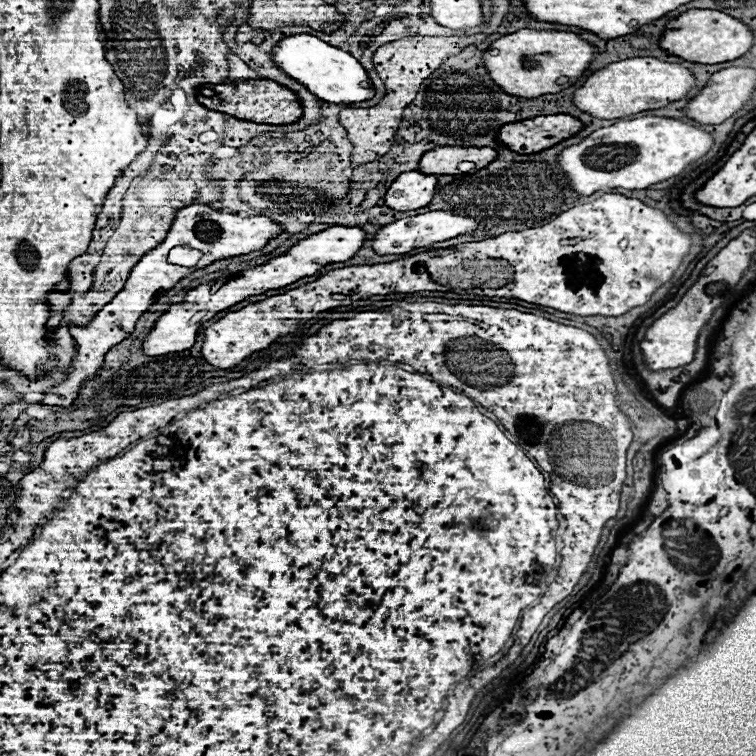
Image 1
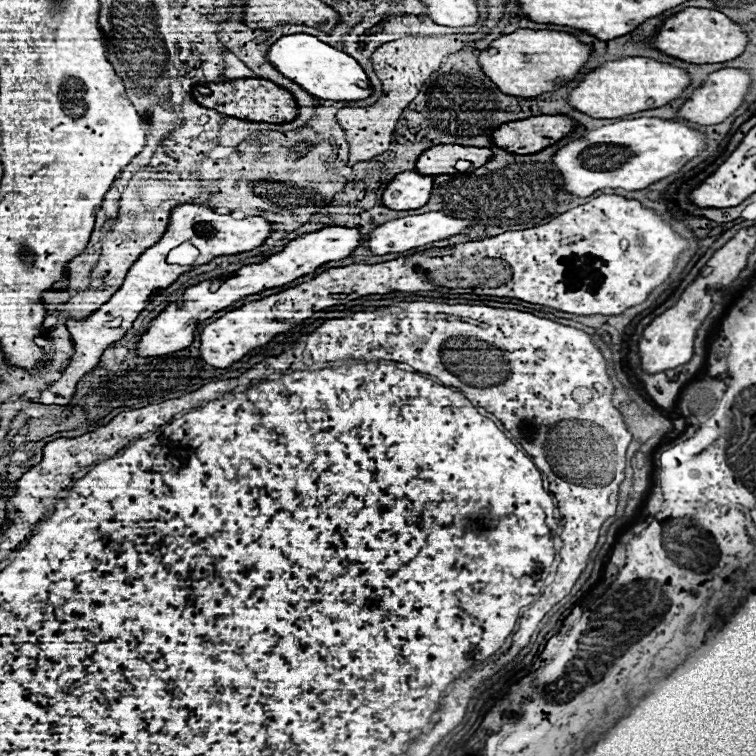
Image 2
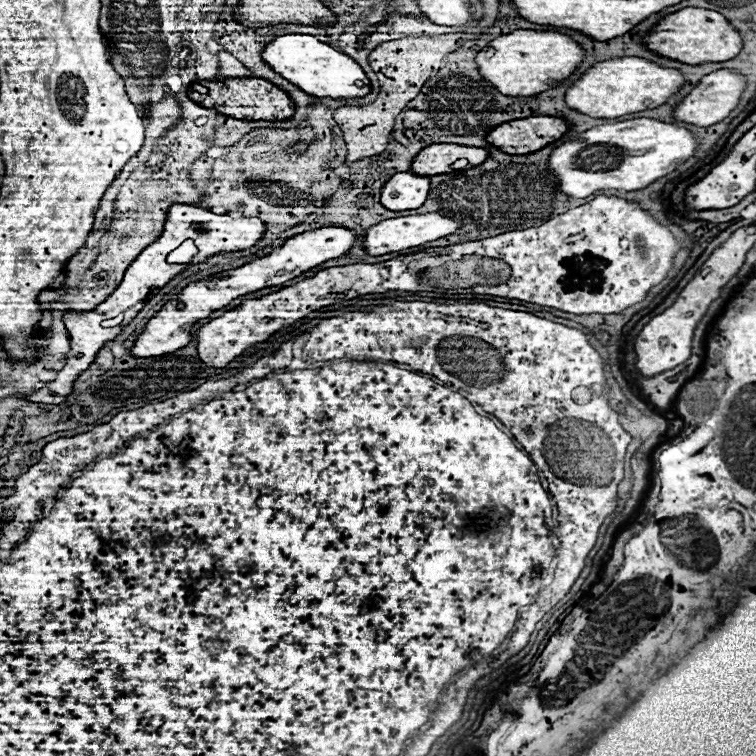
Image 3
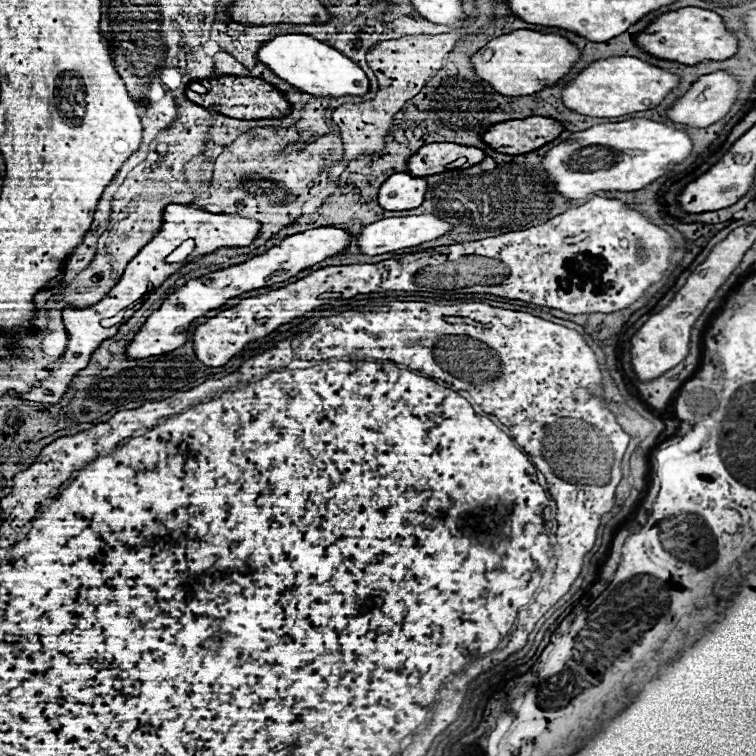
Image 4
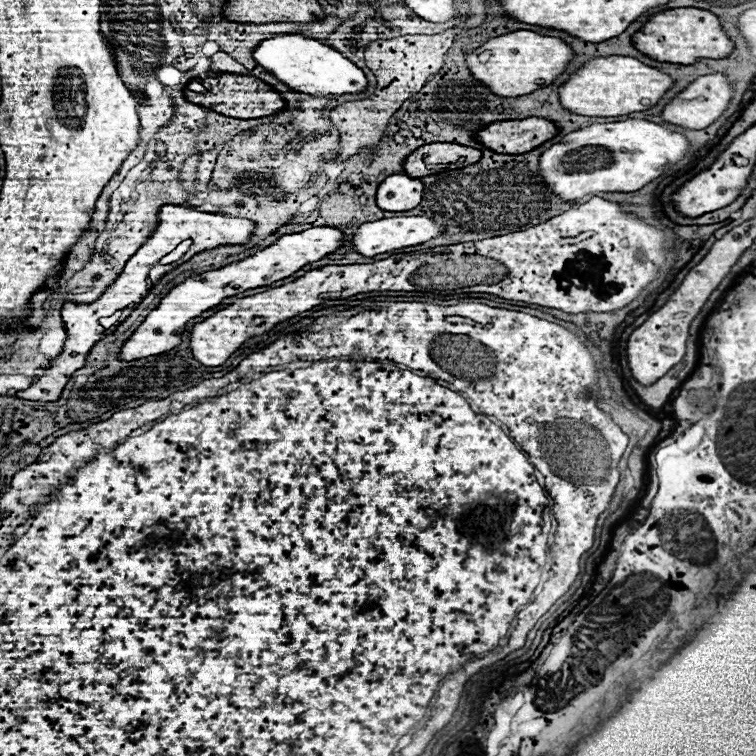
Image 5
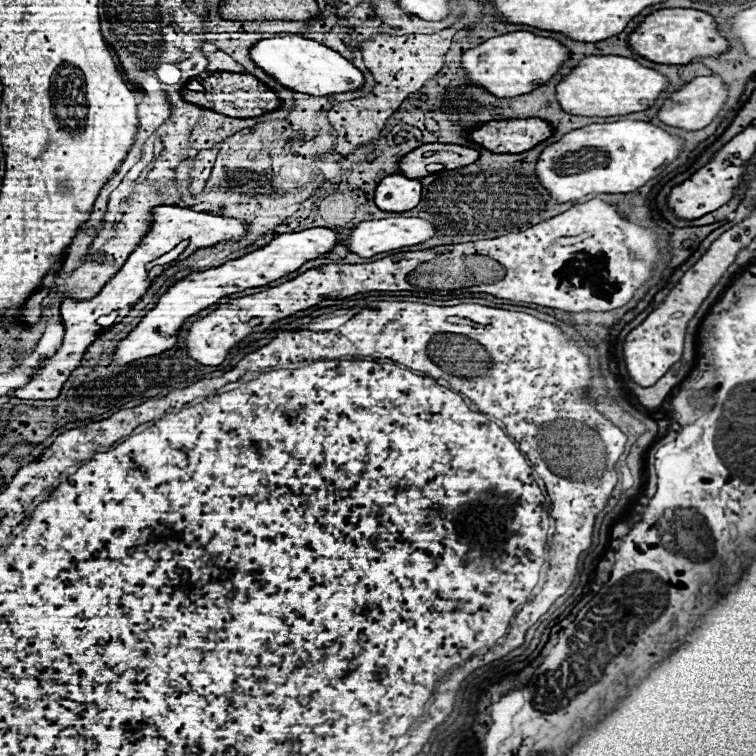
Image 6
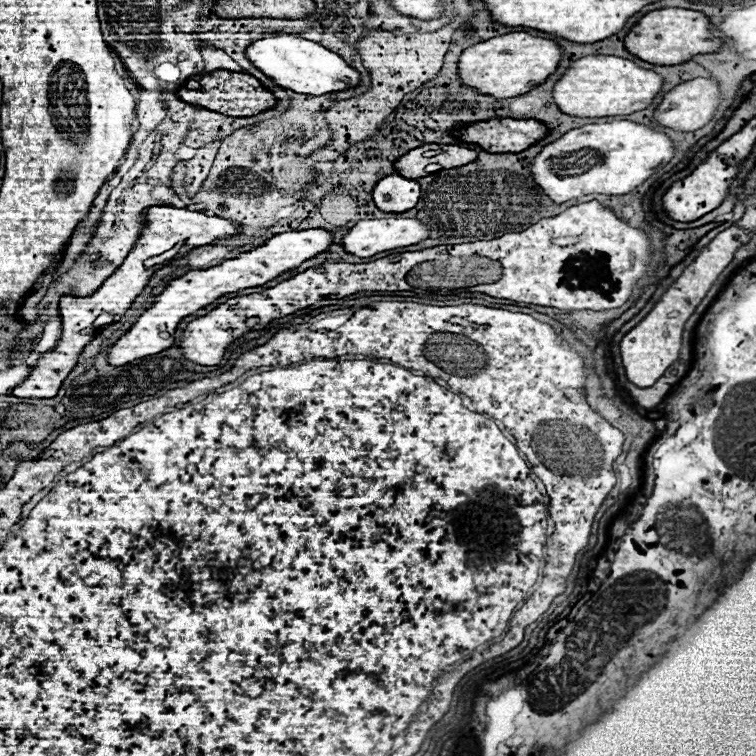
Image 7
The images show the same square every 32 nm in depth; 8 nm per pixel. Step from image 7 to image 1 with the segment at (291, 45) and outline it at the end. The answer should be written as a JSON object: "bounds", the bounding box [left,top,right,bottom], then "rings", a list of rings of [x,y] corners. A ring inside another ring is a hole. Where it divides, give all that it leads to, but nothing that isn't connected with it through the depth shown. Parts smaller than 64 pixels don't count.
{"bounds":[272,34,374,104],"rings":[[[294,34],[294,36],[282,38],[272,50],[272,60],[278,64],[278,68],[286,76],[300,82],[306,90],[310,90],[320,100],[334,102],[334,104],[340,104],[340,102],[350,104],[350,102],[362,102],[374,96],[374,86],[366,70],[362,68],[362,64],[352,54],[340,48],[334,48],[318,40],[316,36]]]}

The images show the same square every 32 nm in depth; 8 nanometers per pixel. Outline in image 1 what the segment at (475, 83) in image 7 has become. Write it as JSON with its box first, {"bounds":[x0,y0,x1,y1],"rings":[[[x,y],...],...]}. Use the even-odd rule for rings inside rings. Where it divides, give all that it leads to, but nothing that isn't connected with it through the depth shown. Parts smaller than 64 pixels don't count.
{"bounds":[482,28,596,98],"rings":[[[524,28],[492,42],[490,48],[482,54],[482,62],[490,78],[506,94],[518,94],[522,98],[538,98],[538,94],[554,94],[554,90],[572,86],[576,78],[580,78],[582,72],[588,68],[594,54],[596,48],[584,42],[578,34]]]}

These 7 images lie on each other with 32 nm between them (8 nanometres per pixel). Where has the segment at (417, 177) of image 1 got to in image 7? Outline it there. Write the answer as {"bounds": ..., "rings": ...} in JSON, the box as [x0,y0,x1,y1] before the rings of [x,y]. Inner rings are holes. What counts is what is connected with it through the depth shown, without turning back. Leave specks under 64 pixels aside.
{"bounds":[372,174,420,214],"rings":[[[390,174],[374,186],[372,198],[378,210],[400,214],[416,206],[420,198],[420,186],[416,180],[402,178],[400,174]]]}

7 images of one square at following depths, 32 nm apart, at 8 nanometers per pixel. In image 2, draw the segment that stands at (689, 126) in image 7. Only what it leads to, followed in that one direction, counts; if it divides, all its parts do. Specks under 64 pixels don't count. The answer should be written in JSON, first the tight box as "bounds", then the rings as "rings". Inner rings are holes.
{"bounds":[678,68,750,126],"rings":[[[724,68],[724,70],[716,70],[712,74],[706,76],[704,84],[698,86],[690,98],[686,98],[686,102],[680,106],[678,116],[700,124],[700,126],[712,126],[712,124],[720,124],[722,120],[726,120],[744,100],[746,92],[750,88],[750,74],[738,68]]]}

